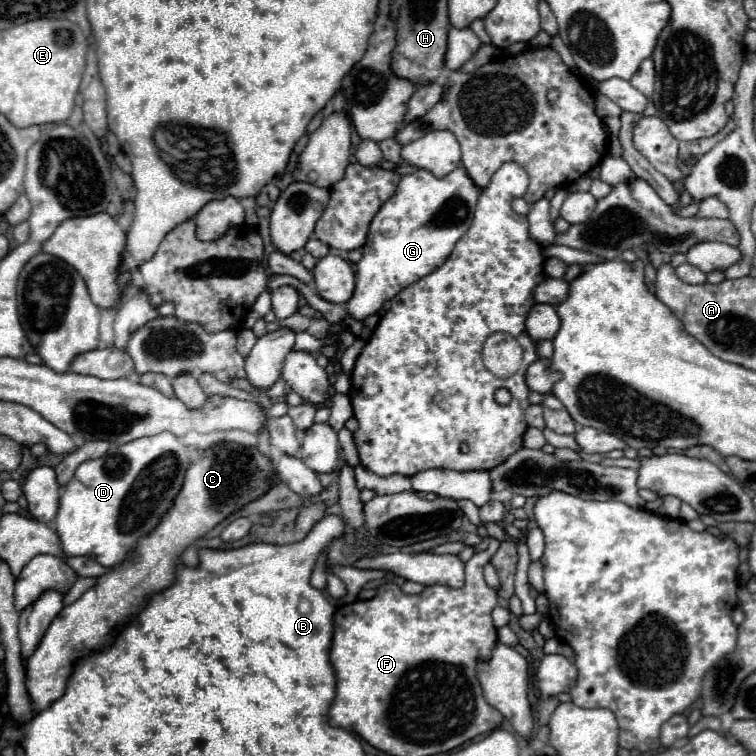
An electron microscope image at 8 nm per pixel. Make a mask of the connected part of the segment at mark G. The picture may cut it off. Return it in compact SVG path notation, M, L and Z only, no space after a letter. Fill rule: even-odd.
M464 168L452 170L446 178L434 178L426 170L402 176L396 194L382 204L370 222L362 260L356 264L356 290L346 302L346 312L354 320L364 320L380 312L384 302L400 290L428 276L454 250L456 242L470 228L480 190L472 184Z

